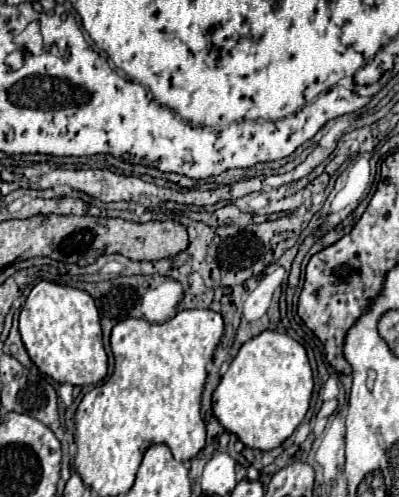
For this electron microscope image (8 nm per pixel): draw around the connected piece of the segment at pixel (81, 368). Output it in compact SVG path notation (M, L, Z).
M54 282L36 284L20 312L20 334L34 366L60 384L98 384L108 372L100 316L92 296L84 290Z

